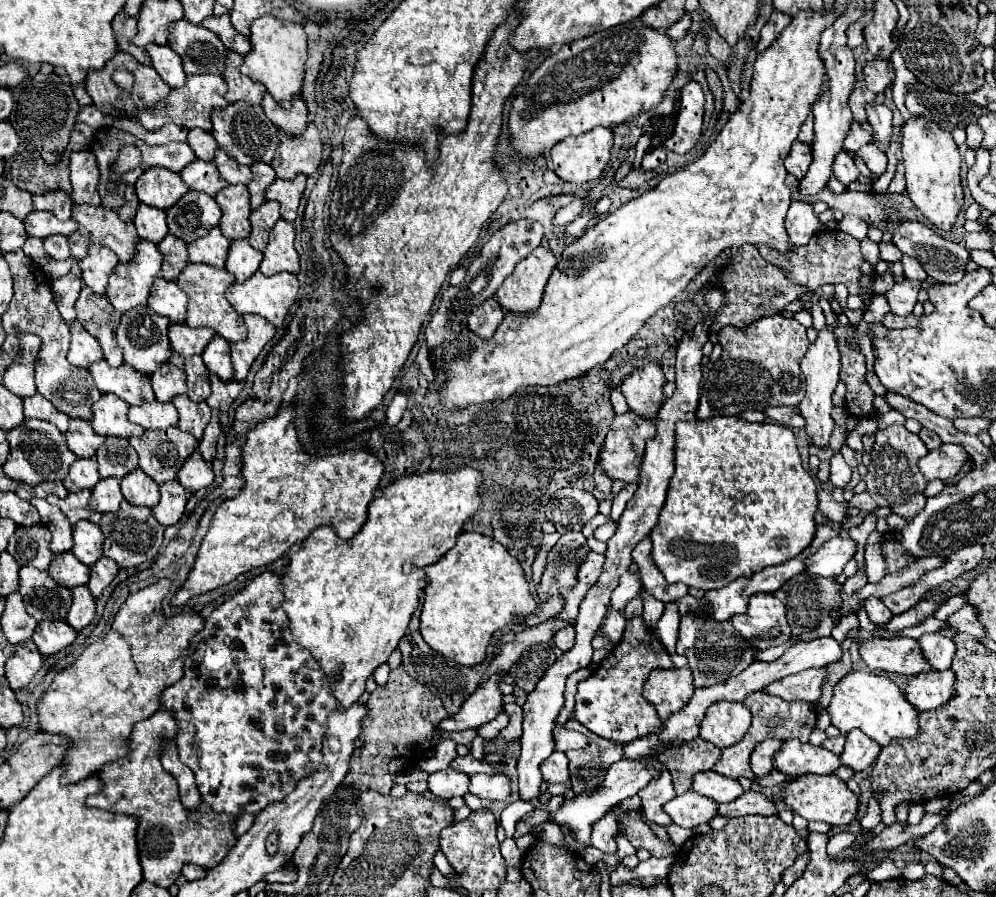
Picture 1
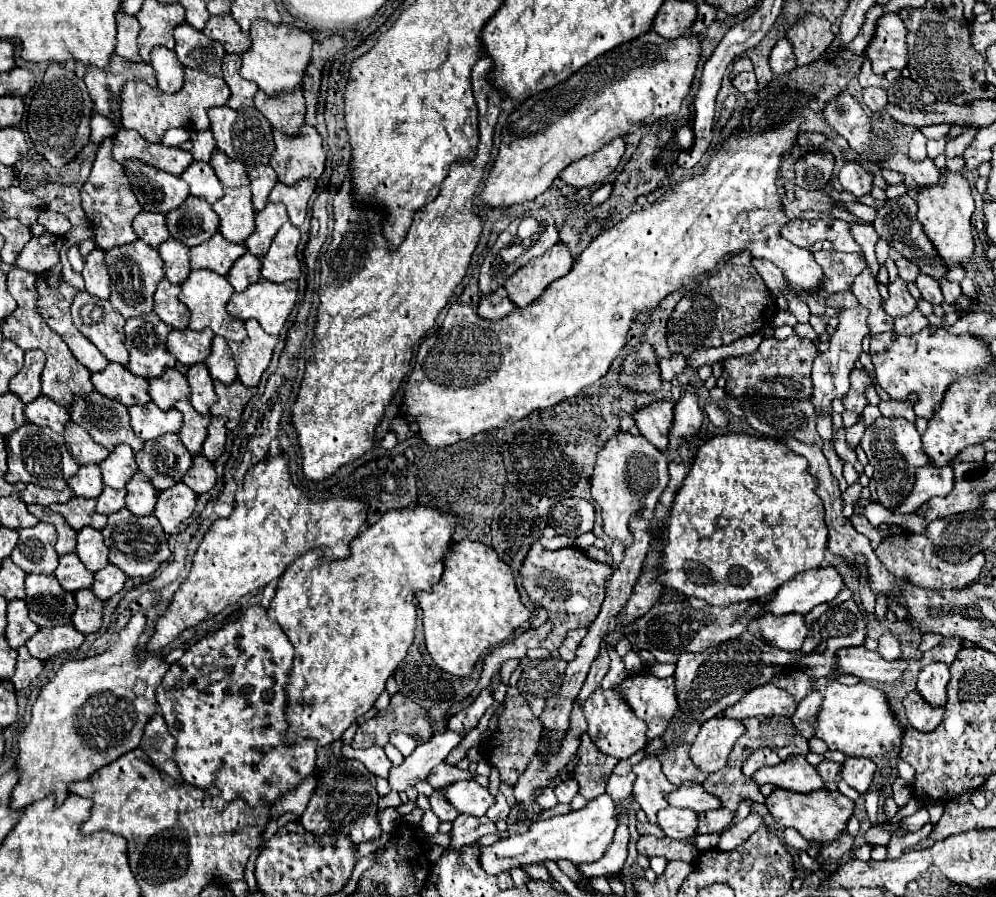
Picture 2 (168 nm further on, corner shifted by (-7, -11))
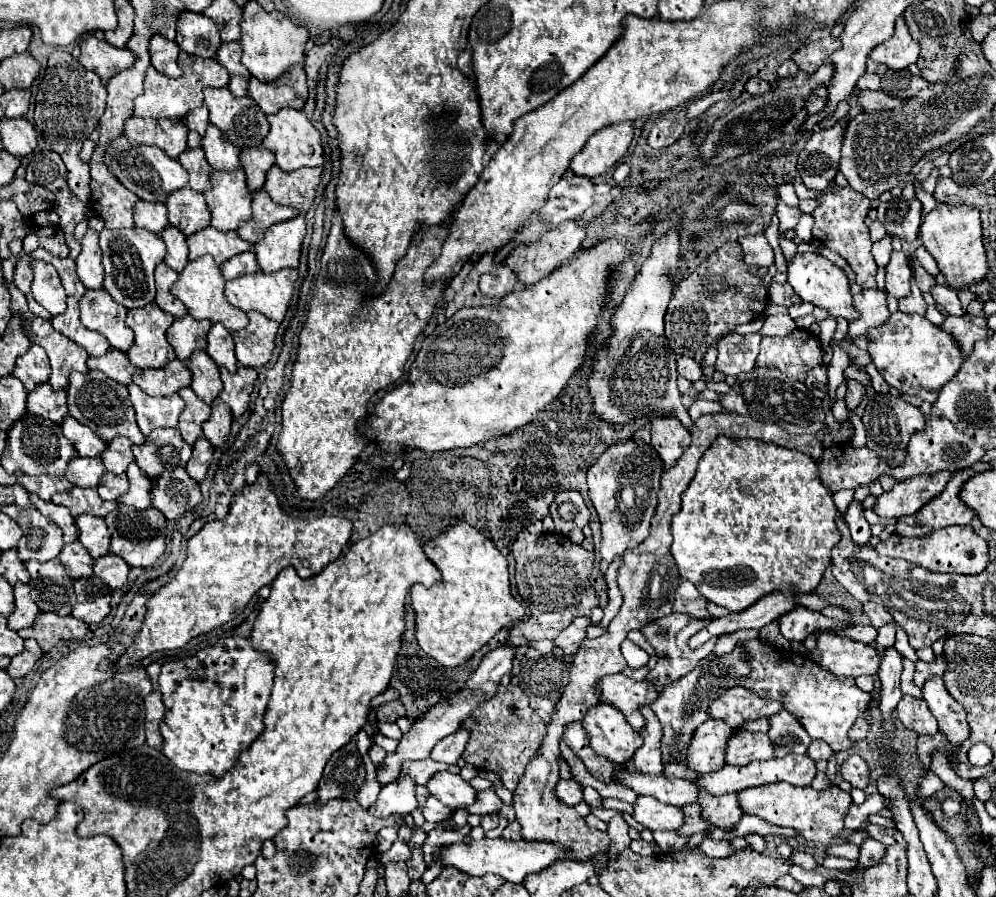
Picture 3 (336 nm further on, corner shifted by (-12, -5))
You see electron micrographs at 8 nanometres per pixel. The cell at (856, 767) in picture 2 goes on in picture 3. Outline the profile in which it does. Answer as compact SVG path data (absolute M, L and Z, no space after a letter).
M850 755L842 765L840 765L842 777L858 789L866 789L868 785L868 777L870 777L870 767L868 763L860 757L860 755Z

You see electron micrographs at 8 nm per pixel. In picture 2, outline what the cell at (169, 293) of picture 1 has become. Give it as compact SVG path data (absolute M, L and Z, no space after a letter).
M167 279L159 281L157 283L157 291L155 291L153 311L161 317L161 321L171 325L173 329L187 329L189 311L179 301L179 291L181 291L179 285L169 283Z

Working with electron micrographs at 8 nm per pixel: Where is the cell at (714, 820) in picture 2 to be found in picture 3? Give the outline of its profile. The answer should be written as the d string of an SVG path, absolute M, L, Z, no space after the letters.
M692 803L692 805L684 805L684 825L680 829L682 835L694 835L694 833L700 833L704 829L710 827L710 823L702 817L702 809L698 803Z

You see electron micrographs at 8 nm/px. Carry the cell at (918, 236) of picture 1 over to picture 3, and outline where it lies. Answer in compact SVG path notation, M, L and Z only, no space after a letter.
M916 197L890 199L878 205L878 219L882 221L890 237L898 237L902 241L912 243L918 237L922 221L922 203Z

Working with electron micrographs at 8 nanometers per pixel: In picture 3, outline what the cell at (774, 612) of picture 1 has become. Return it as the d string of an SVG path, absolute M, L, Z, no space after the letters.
M798 605L796 609L792 609L790 613L784 613L780 619L778 619L778 627L780 627L780 633L788 639L788 641L804 641L810 633L818 631L818 629L824 629L824 631L832 631L832 629L842 629L846 627L842 621L836 621L836 619L828 619L824 617L822 613L818 611L810 611L802 605Z

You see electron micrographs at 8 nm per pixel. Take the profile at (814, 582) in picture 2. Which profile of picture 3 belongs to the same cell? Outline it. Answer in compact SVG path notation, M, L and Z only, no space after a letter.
M772 591L764 597L760 597L760 601L756 601L754 605L750 605L748 609L744 609L740 613L728 613L726 617L714 619L708 627L704 627L700 633L696 633L690 639L690 647L700 647L708 639L732 633L736 629L762 629L768 623L772 623L774 619L778 619L780 615L792 611L796 607L796 597L798 597L798 593L794 593L794 591L790 595Z

